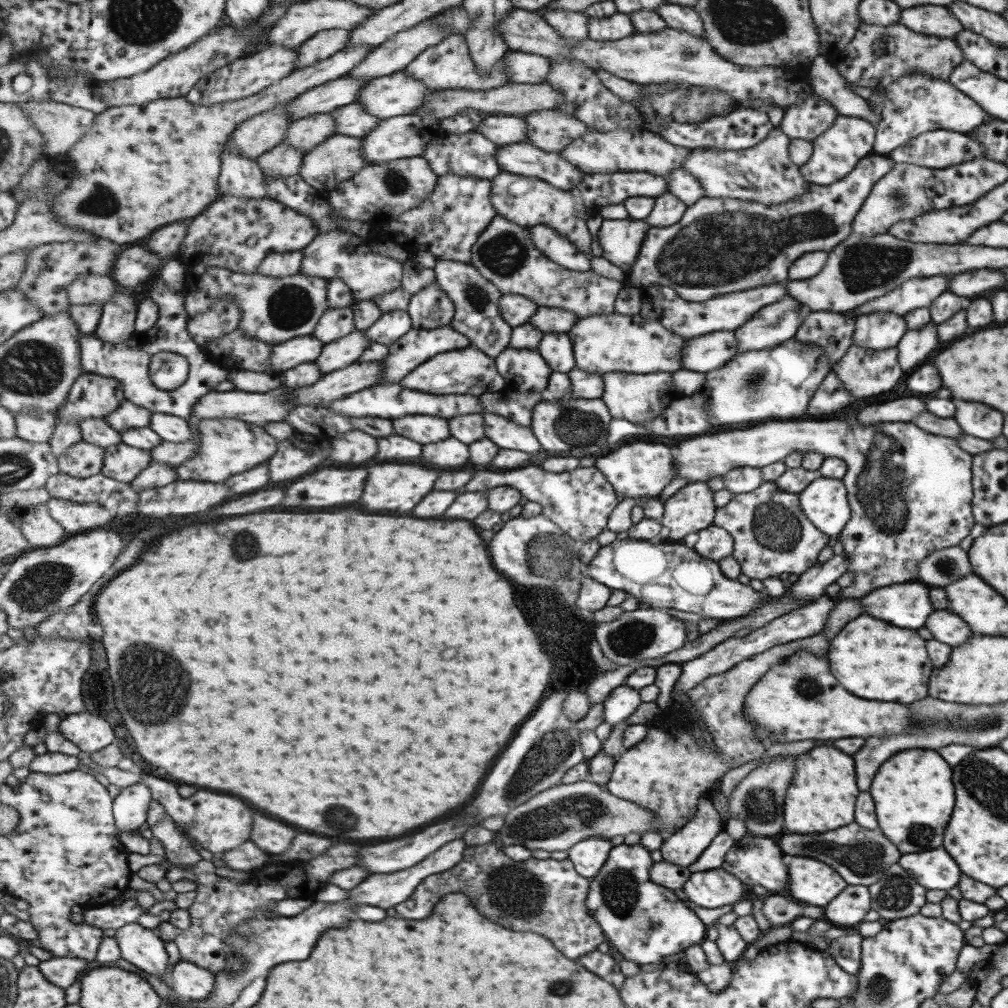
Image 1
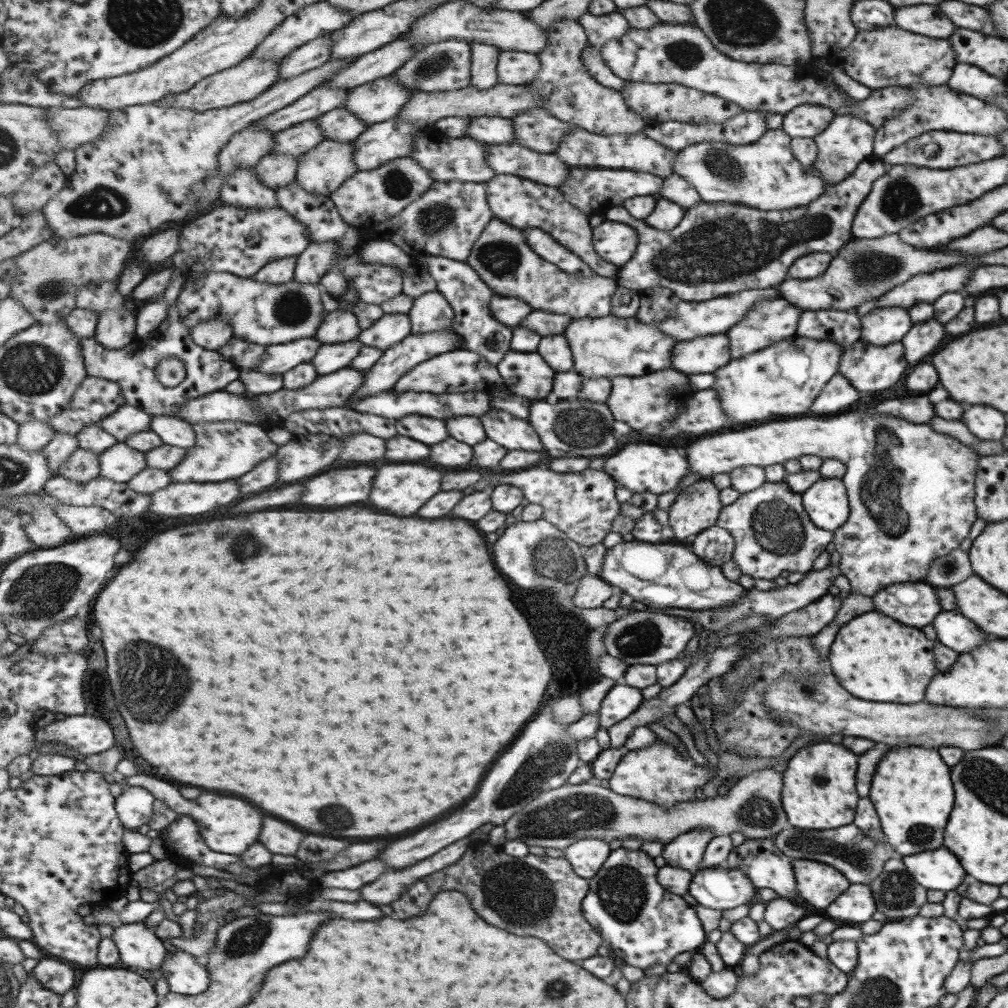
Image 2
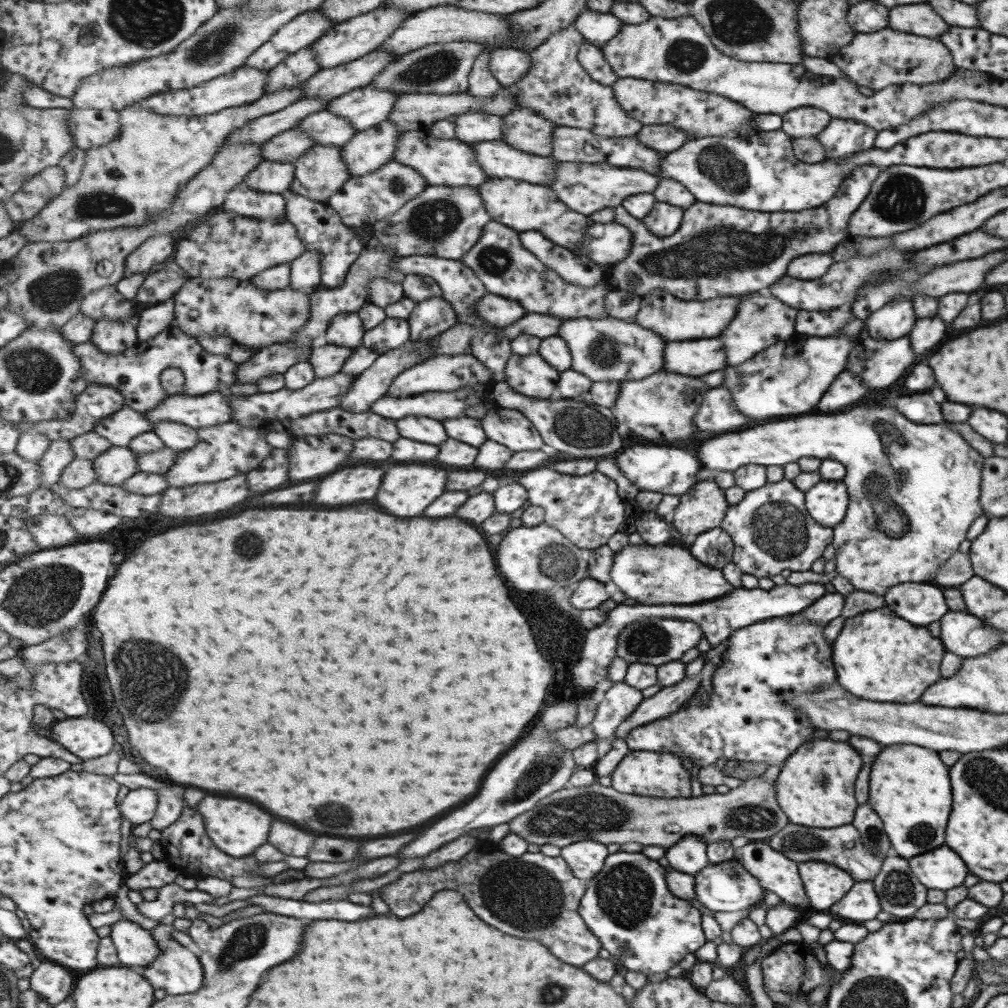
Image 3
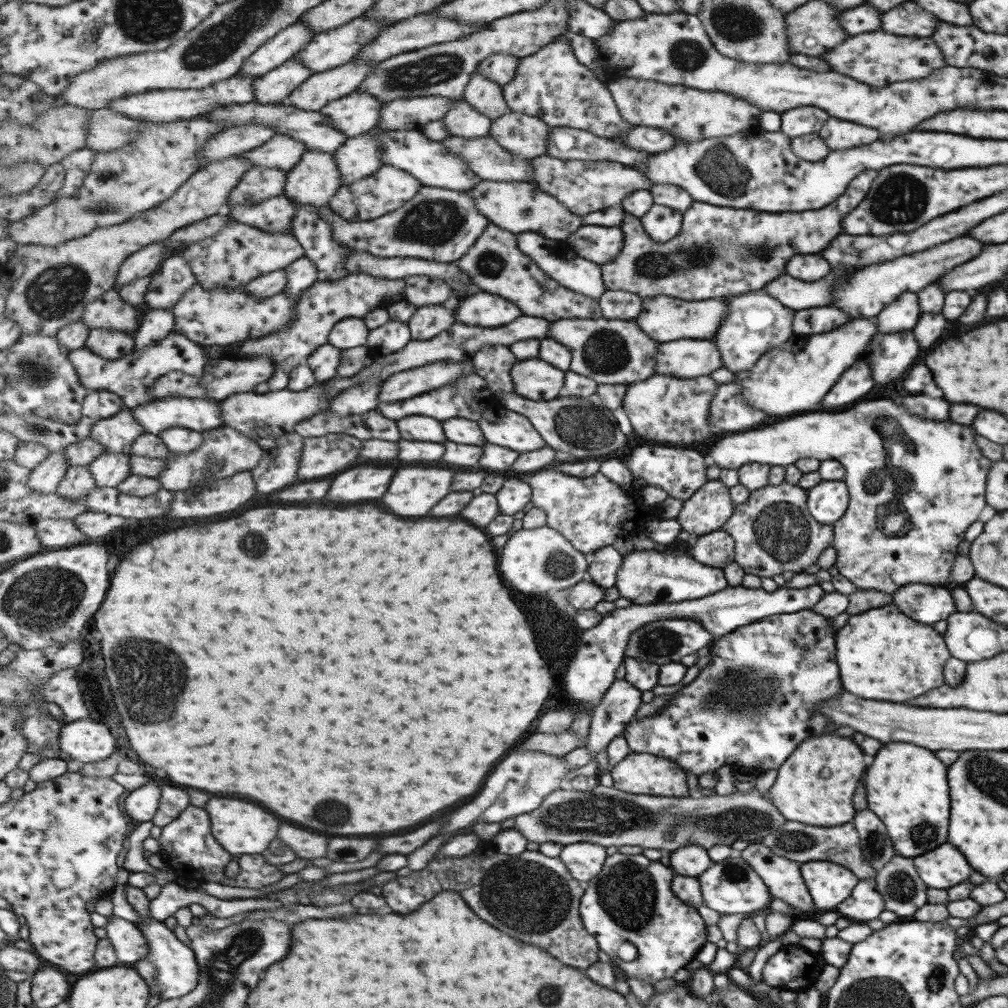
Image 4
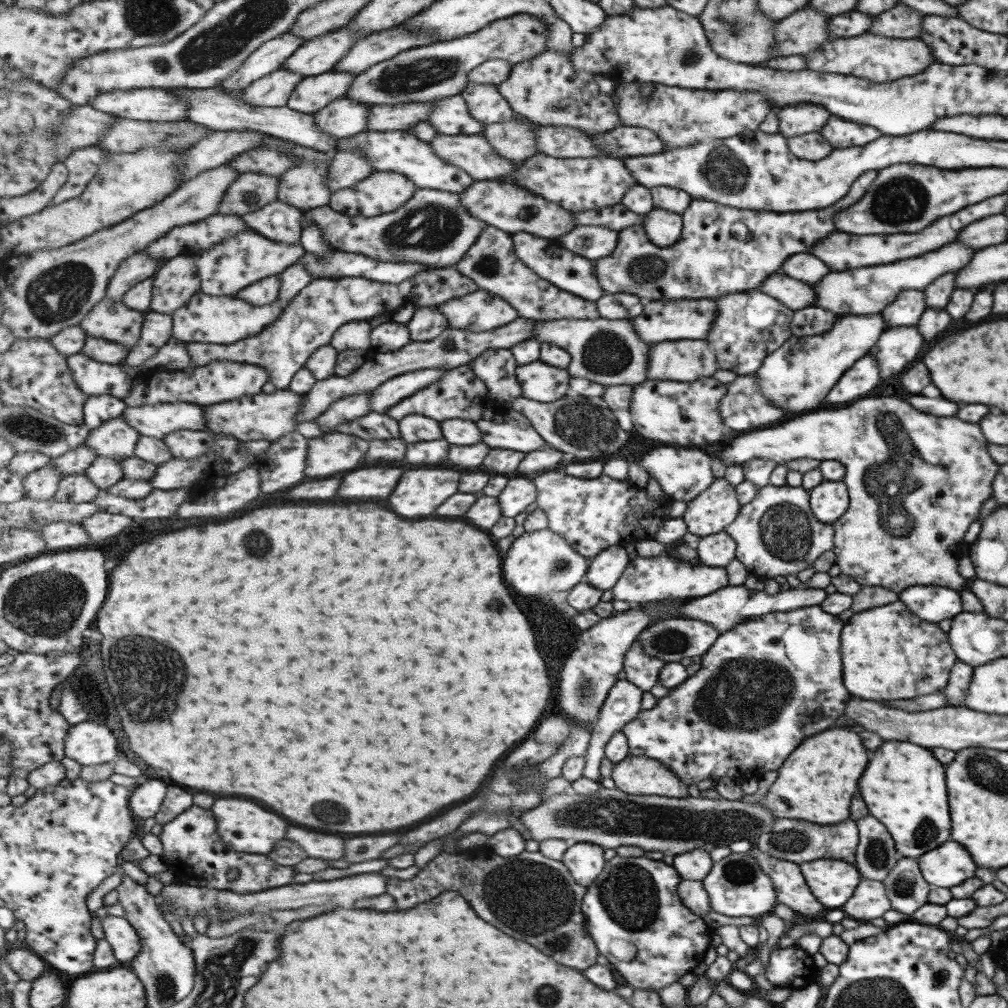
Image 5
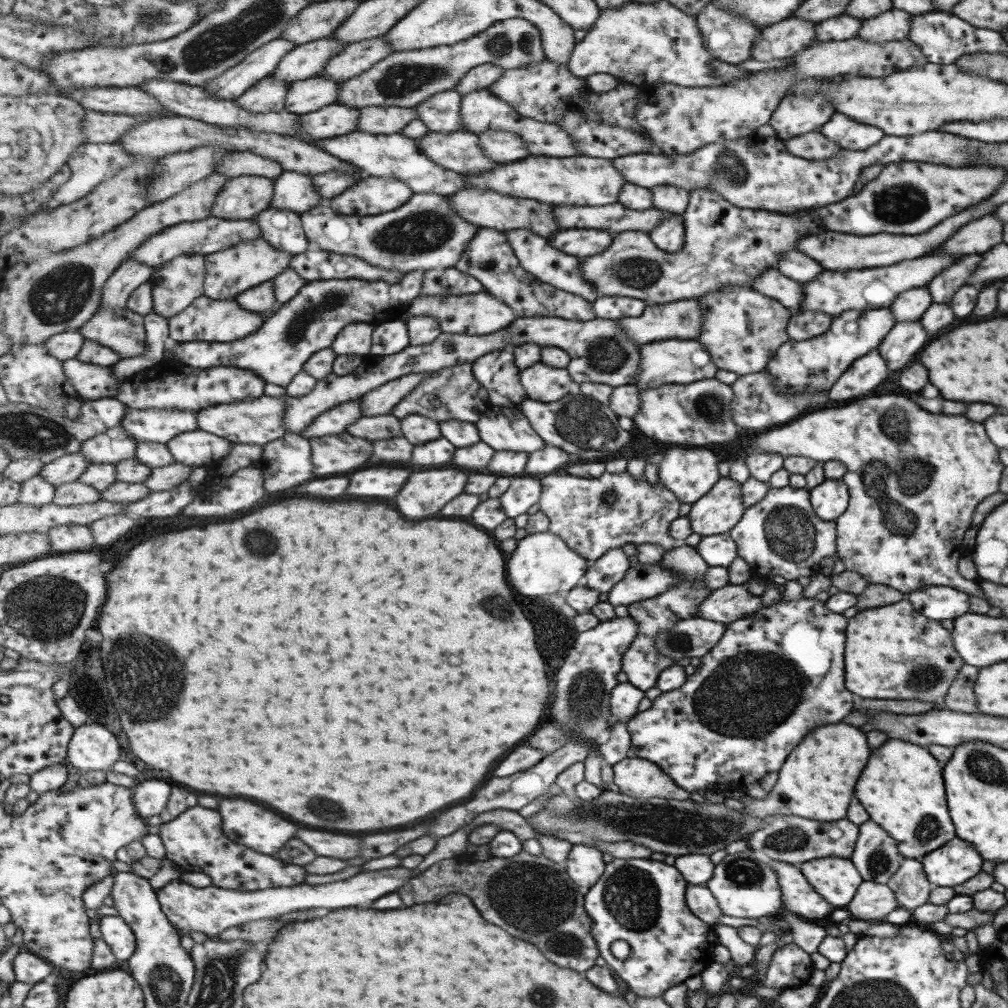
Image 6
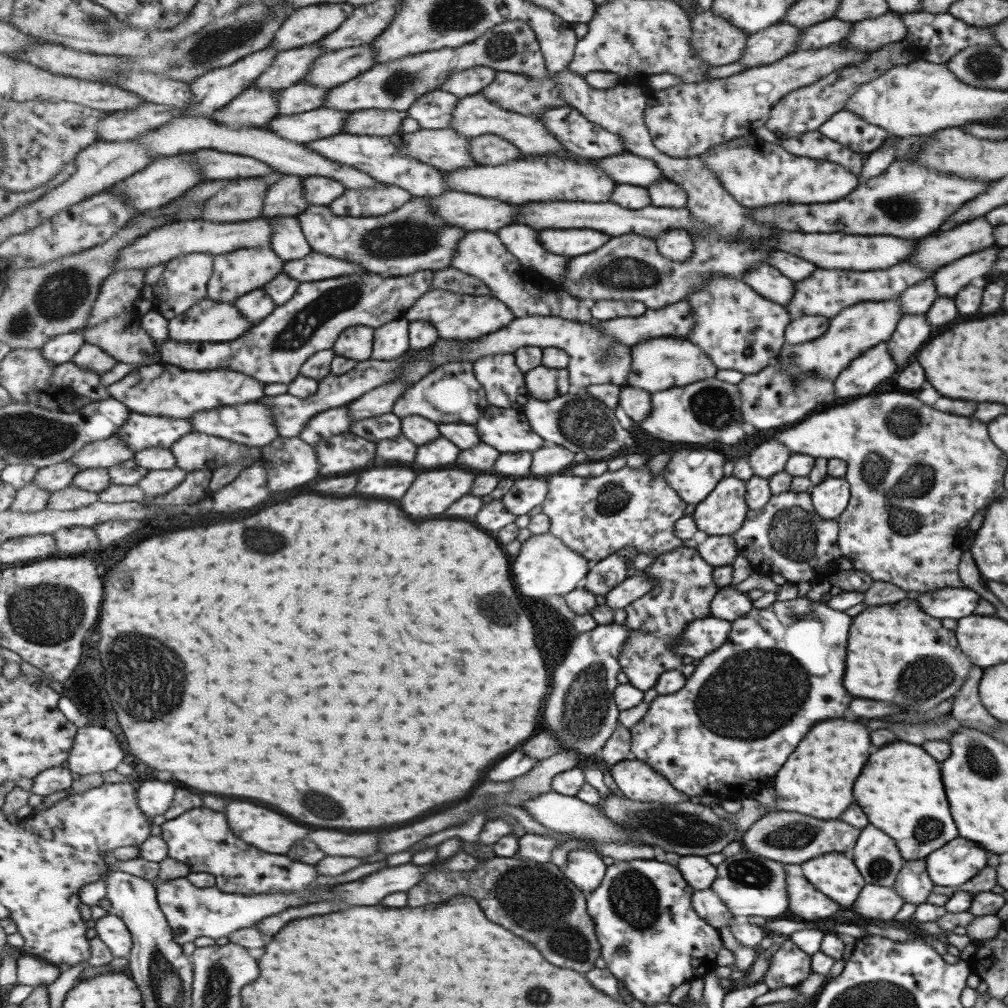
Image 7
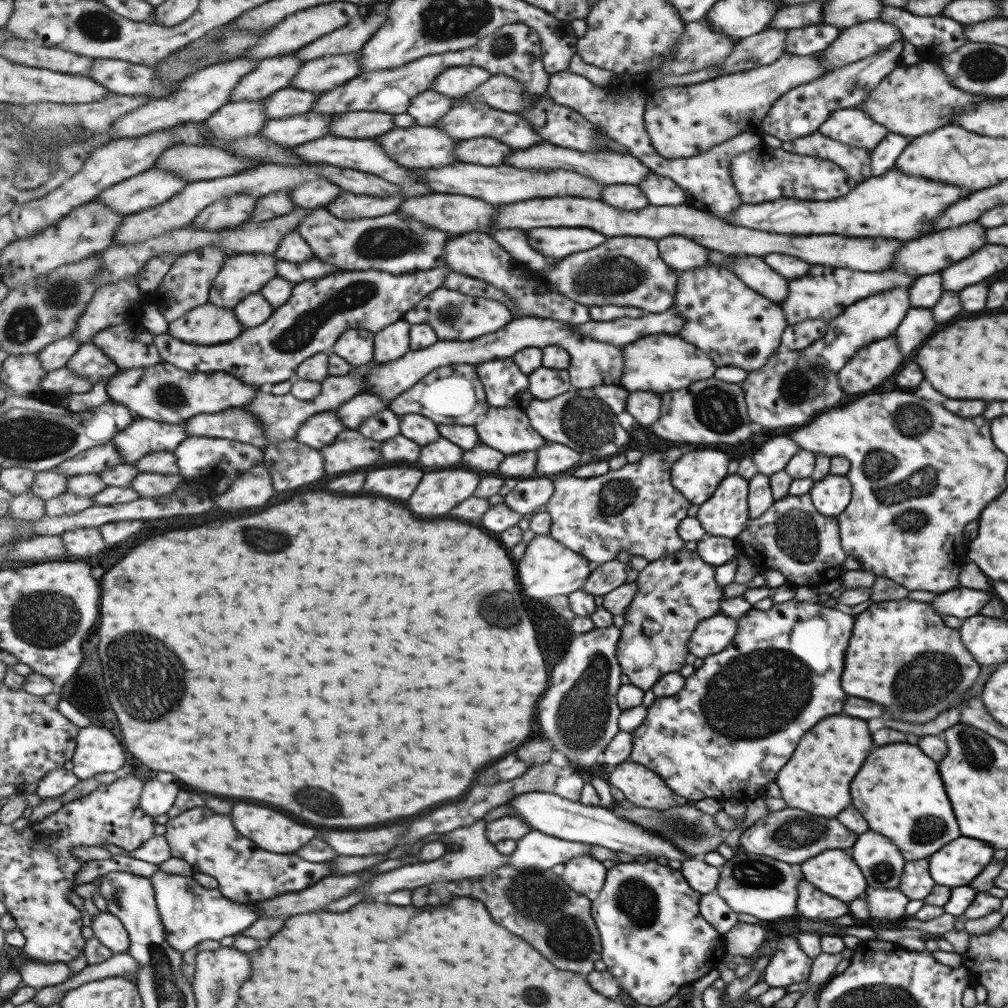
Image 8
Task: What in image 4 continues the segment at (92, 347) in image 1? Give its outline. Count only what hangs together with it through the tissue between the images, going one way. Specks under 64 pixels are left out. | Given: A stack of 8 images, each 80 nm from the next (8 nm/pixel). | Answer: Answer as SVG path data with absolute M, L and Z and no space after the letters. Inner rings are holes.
M175 330L167 338L160 340L153 346L134 350L117 360L103 358L85 346L79 350L71 351L70 361L77 369L85 388L88 388L89 391L109 390L119 394L123 397L129 409L132 410L157 400L152 396L152 386L157 382L157 378L165 376L171 371L177 370L193 374L193 376L201 376L207 362L209 362L205 358L201 346L201 344L193 342L193 340Z

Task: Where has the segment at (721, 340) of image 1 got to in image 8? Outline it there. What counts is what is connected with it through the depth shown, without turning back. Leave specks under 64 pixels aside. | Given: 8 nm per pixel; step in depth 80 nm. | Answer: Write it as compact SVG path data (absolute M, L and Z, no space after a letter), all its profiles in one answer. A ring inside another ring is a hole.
M649 336L633 346L625 346L624 376L620 385L628 391L649 390L665 394L671 390L687 388L699 380L715 376L716 366L712 359L697 350L693 344L687 344L679 336Z

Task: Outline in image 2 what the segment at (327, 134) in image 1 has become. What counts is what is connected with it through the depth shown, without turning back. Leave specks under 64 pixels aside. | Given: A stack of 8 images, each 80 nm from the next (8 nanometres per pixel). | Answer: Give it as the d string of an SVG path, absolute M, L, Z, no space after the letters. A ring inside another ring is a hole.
M314 119L277 133L275 140L272 152L290 154L300 158L304 153L308 153L327 139L323 135L323 129L319 127L319 123Z

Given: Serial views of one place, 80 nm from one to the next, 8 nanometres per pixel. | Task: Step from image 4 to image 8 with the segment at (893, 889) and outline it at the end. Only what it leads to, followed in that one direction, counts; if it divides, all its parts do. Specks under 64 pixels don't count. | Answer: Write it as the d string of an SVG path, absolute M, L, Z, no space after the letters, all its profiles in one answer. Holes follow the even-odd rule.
M926 859L904 861L897 889L909 900L923 900L934 886Z

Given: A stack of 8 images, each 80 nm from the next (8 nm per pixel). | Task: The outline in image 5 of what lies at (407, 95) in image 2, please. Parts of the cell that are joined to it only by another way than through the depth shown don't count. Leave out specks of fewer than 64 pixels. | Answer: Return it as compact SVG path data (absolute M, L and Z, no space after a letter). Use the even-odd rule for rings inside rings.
M343 97L316 112L317 127L337 139L351 138L369 131L373 103Z

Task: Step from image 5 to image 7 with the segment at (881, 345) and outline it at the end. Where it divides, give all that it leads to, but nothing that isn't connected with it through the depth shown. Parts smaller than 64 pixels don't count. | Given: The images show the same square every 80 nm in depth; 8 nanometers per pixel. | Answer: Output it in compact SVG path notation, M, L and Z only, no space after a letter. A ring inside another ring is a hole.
M904 314L886 341L888 353L897 366L905 366L915 350L929 338L931 328L924 314Z

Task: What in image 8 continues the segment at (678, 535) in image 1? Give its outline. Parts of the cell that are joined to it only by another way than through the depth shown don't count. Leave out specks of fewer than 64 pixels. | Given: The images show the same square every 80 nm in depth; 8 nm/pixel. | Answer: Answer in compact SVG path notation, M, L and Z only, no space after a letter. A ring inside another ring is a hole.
M736 474L723 478L711 497L700 505L696 517L701 521L701 529L706 536L737 538L737 535L743 533L751 517L748 514L748 480Z

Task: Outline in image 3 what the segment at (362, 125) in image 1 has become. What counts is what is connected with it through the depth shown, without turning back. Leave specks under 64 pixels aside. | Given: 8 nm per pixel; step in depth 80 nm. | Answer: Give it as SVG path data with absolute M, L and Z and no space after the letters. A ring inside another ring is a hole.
M329 111L310 114L298 124L299 131L305 131L317 145L343 146L357 136L357 129L348 118L341 118Z

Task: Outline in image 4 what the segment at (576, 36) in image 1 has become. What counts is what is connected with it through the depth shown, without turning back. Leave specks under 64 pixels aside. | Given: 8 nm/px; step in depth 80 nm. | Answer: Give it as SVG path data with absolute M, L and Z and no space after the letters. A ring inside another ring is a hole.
M570 33L563 35L555 39L551 44L544 46L535 55L521 59L516 77L509 84L503 86L504 97L511 110L545 120L549 127L569 127L587 130L599 137L617 138L621 134L631 132L635 125L631 125L623 118L607 83L603 82L593 71L590 71L576 58L571 36L573 34Z

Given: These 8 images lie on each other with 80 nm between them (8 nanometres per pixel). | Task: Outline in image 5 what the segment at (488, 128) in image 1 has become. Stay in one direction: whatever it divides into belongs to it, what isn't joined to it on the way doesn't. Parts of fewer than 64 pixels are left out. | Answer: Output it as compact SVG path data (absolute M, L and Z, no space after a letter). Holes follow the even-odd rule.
M462 94L432 101L429 123L443 135L459 136L461 134L483 135L485 127L475 120L469 110L468 102Z

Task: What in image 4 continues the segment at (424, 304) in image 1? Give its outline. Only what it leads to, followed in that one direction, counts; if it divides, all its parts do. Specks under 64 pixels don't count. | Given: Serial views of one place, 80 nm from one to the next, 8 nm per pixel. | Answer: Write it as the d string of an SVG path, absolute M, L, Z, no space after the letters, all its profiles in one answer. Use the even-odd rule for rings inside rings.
M423 306L415 311L409 326L413 330L413 340L431 340L439 332L451 328L457 322L453 306Z

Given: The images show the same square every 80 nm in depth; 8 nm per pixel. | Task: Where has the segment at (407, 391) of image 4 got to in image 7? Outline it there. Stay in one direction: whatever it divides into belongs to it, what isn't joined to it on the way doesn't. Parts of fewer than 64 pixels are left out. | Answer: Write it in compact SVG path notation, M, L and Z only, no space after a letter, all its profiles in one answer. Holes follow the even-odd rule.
M395 382L395 384L379 386L371 392L366 392L365 396L361 396L359 400L346 405L349 409L350 418L353 418L353 422L357 422L357 420L365 420L365 418L371 418L371 416L377 416L377 414L393 412L395 402L405 394L407 388L409 386Z

